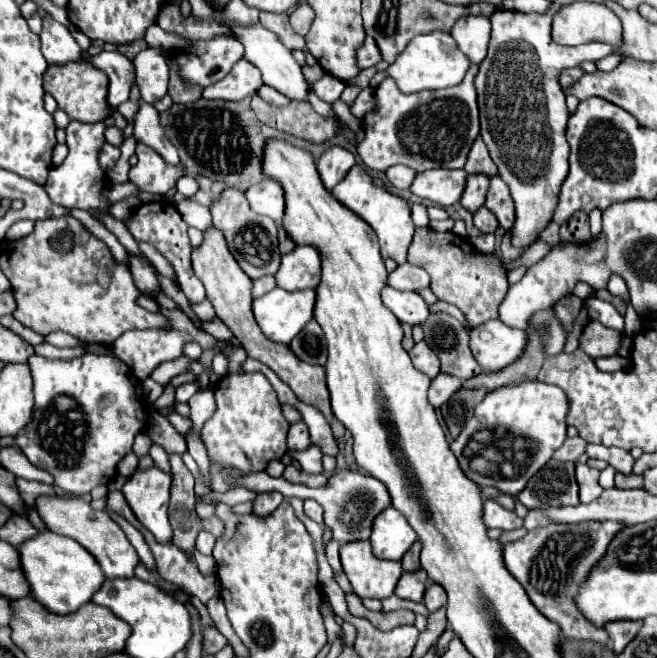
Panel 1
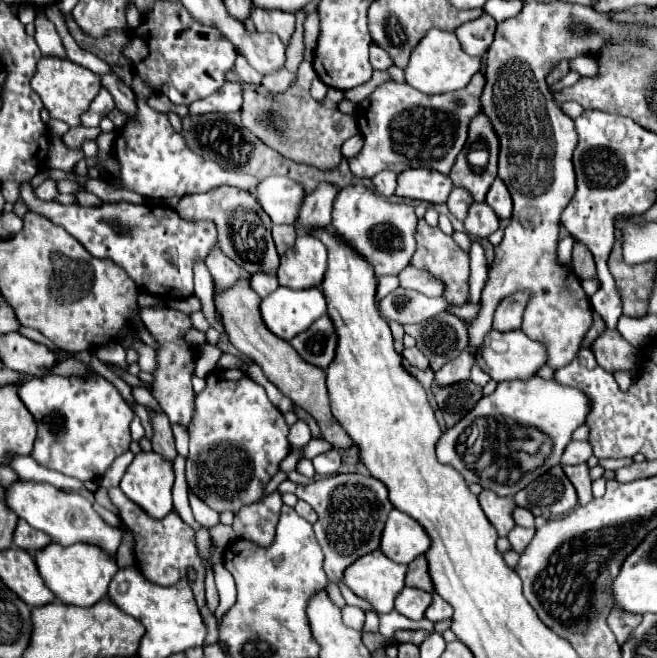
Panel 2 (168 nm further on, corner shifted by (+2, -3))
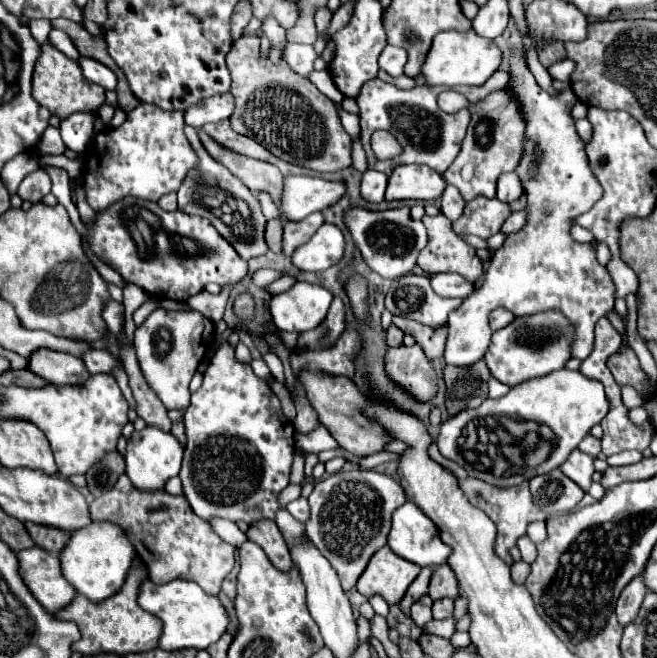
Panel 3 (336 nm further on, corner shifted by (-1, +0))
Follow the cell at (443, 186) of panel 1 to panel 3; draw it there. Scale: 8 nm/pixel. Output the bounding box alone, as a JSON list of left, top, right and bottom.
[386,165,446,201]

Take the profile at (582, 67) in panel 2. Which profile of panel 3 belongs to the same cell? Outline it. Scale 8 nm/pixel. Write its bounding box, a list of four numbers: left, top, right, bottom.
[548,59,576,81]

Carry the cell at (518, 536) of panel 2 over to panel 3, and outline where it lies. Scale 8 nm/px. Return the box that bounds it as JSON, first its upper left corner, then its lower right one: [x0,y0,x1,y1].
[518,535,536,563]

